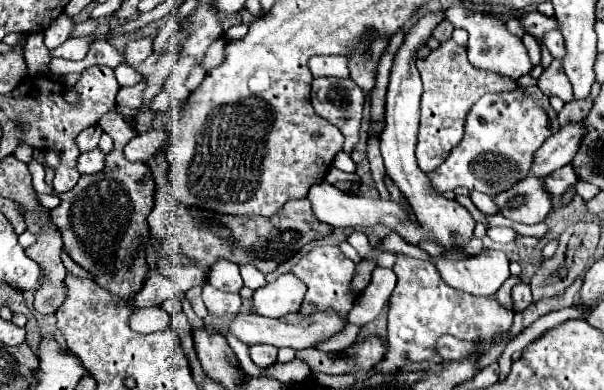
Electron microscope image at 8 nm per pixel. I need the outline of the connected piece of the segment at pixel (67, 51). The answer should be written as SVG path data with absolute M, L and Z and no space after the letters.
M108 34L105 36L88 36L83 38L69 38L58 48L51 50L51 57L61 57L71 61L78 61L85 57L91 42L96 40L107 41Z

